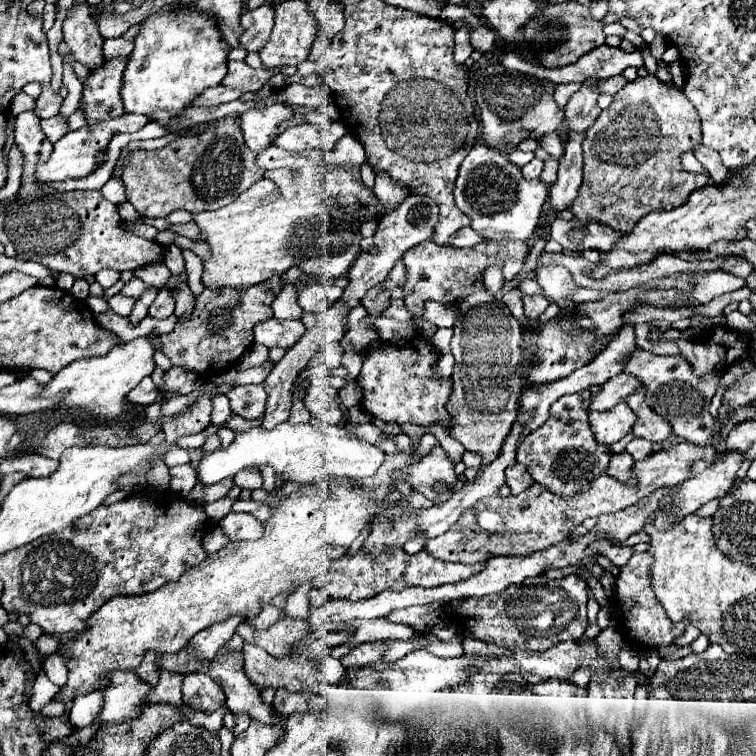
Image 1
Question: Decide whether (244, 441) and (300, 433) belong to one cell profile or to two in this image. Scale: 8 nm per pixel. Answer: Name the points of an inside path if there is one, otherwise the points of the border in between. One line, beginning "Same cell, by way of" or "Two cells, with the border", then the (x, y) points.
Same cell, by way of (272, 446)

